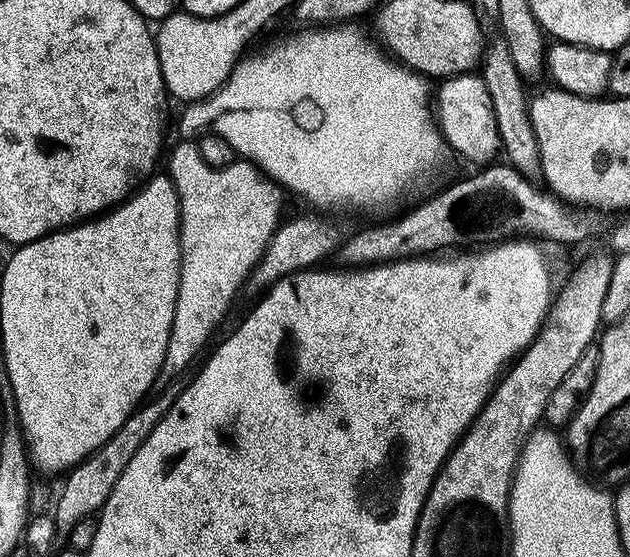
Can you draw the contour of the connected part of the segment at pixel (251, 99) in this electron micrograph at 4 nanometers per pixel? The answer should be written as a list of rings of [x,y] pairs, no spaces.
[[[338,23],[336,25],[330,25],[328,27],[313,27],[308,31],[302,32],[305,33],[301,38],[293,37],[290,41],[285,41],[282,45],[277,45],[274,49],[269,49],[266,53],[261,53],[258,57],[249,57],[246,56],[244,59],[237,62],[233,74],[225,80],[225,84],[221,86],[217,92],[210,95],[210,97],[204,97],[201,101],[194,101],[192,103],[186,104],[185,109],[181,113],[181,118],[178,119],[177,125],[181,128],[180,136],[185,139],[200,139],[205,136],[207,133],[215,132],[220,135],[223,139],[227,139],[227,143],[231,143],[234,154],[238,158],[253,162],[262,173],[269,179],[272,179],[280,186],[284,187],[291,194],[298,193],[305,201],[310,201],[313,205],[318,205],[318,210],[327,211],[323,209],[381,209],[384,205],[389,205],[392,201],[397,201],[417,180],[420,179],[424,173],[429,173],[437,165],[437,160],[441,157],[441,149],[443,150],[443,138],[441,136],[441,130],[437,128],[437,122],[435,120],[434,110],[431,108],[431,85],[428,80],[422,74],[415,73],[413,70],[407,68],[405,65],[402,65],[400,61],[394,59],[372,36],[365,37],[365,33],[361,29],[356,29],[356,24],[353,23]]]

